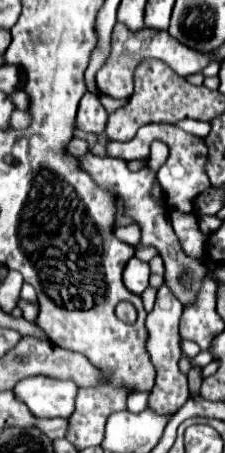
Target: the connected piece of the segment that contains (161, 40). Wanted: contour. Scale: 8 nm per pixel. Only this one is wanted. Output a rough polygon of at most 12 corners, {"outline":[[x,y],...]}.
{"outline":[[117,22],[111,54],[95,74],[101,94],[129,98],[145,58],[205,68],[207,54],[167,30]]}

